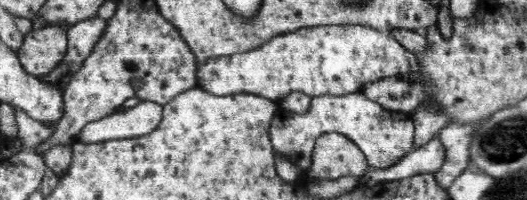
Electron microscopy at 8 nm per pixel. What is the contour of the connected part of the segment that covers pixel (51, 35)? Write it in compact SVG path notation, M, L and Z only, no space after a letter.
M49 25L24 34L23 44L17 51L27 73L41 77L49 74L63 60L68 48L68 36L61 26Z

